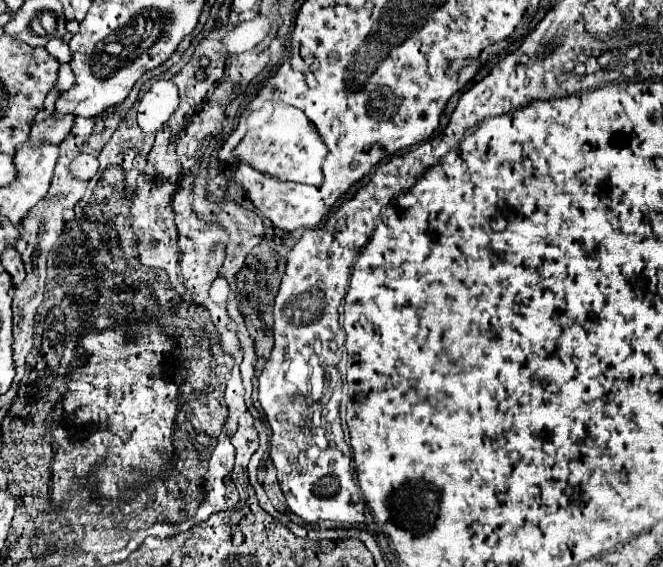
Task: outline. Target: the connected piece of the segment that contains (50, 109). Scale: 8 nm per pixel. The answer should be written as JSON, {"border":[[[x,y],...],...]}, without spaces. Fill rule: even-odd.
{"border":[[[54,89],[48,93],[48,99],[44,103],[44,113],[40,113],[40,117],[36,117],[36,125],[32,125],[32,133],[30,133],[30,141],[32,145],[40,145],[40,143],[60,143],[72,129],[72,115],[64,117],[64,119],[54,119],[54,103],[60,97],[60,93],[56,93]]]}

